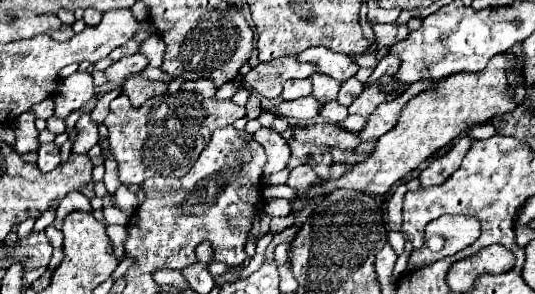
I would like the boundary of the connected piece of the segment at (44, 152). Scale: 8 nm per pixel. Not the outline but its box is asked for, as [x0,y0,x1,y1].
[37,142,61,172]

